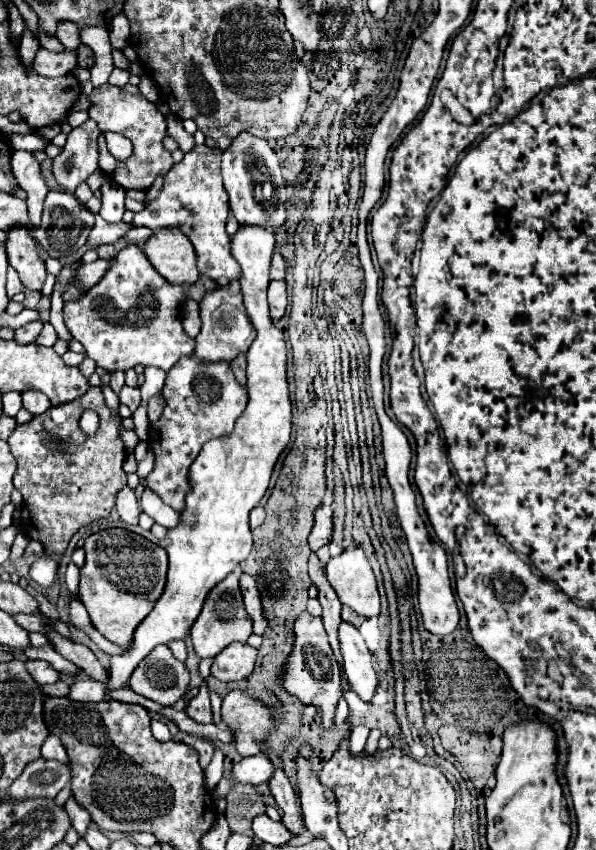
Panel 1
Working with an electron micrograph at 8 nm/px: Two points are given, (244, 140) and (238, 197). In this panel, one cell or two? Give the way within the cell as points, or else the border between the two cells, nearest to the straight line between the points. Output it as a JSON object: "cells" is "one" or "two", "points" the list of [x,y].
{"cells":"one","points":[[234,195]]}

